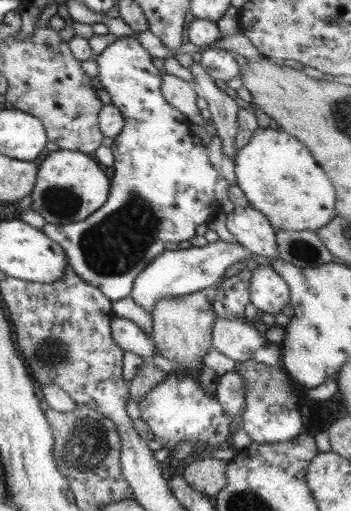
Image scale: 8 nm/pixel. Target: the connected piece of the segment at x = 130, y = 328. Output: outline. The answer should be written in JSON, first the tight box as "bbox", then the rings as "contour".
{"bbox":[110,316,156,358],"contour":[[[113,316],[110,328],[112,338],[125,352],[151,358],[156,353],[153,337],[149,337],[136,323],[130,319]]]}

